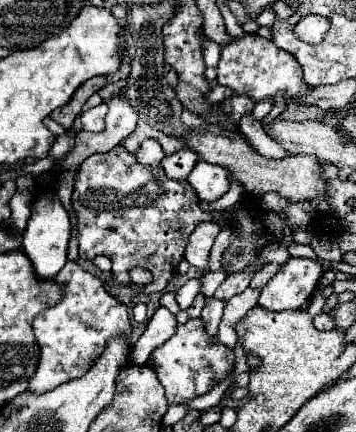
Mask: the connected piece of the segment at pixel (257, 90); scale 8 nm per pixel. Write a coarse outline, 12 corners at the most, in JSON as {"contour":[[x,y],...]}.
{"contour":[[258,34],[232,36],[218,84],[254,102],[282,92],[282,120],[324,120],[332,110],[294,102],[312,86],[292,54]]}

